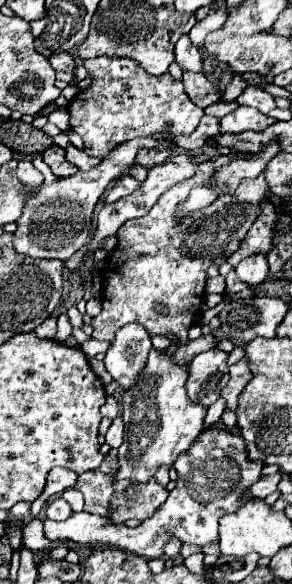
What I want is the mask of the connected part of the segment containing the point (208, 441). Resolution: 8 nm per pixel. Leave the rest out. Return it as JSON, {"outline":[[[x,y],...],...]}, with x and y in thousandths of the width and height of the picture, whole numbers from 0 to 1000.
{"outline":[[[729,728],[702,735],[668,762],[613,789],[599,789],[599,803],[613,810],[606,834],[579,841],[572,858],[524,878],[524,885],[497,889],[476,902],[442,906],[428,899],[387,899],[339,882],[312,878],[250,878],[229,892],[154,892],[154,916],[175,926],[257,926],[271,933],[387,933],[401,940],[483,950],[497,957],[558,954],[565,930],[592,920],[620,923],[647,933],[702,937],[716,930],[750,930],[743,902],[750,889],[777,878],[798,878],[832,861],[853,858],[853,834],[894,820],[901,789],[860,789],[846,779],[846,759],[818,741],[798,741],[771,731]]]}

